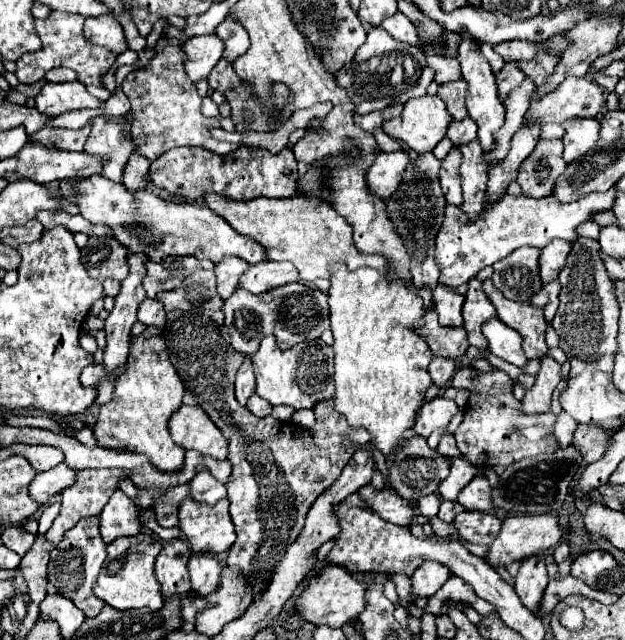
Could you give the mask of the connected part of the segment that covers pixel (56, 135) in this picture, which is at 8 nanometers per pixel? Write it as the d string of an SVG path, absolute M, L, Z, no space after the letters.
M94 118L90 119L85 126L78 130L67 128L43 128L39 134L31 138L31 142L41 142L47 148L61 151L78 151L84 149L85 142L89 136Z

